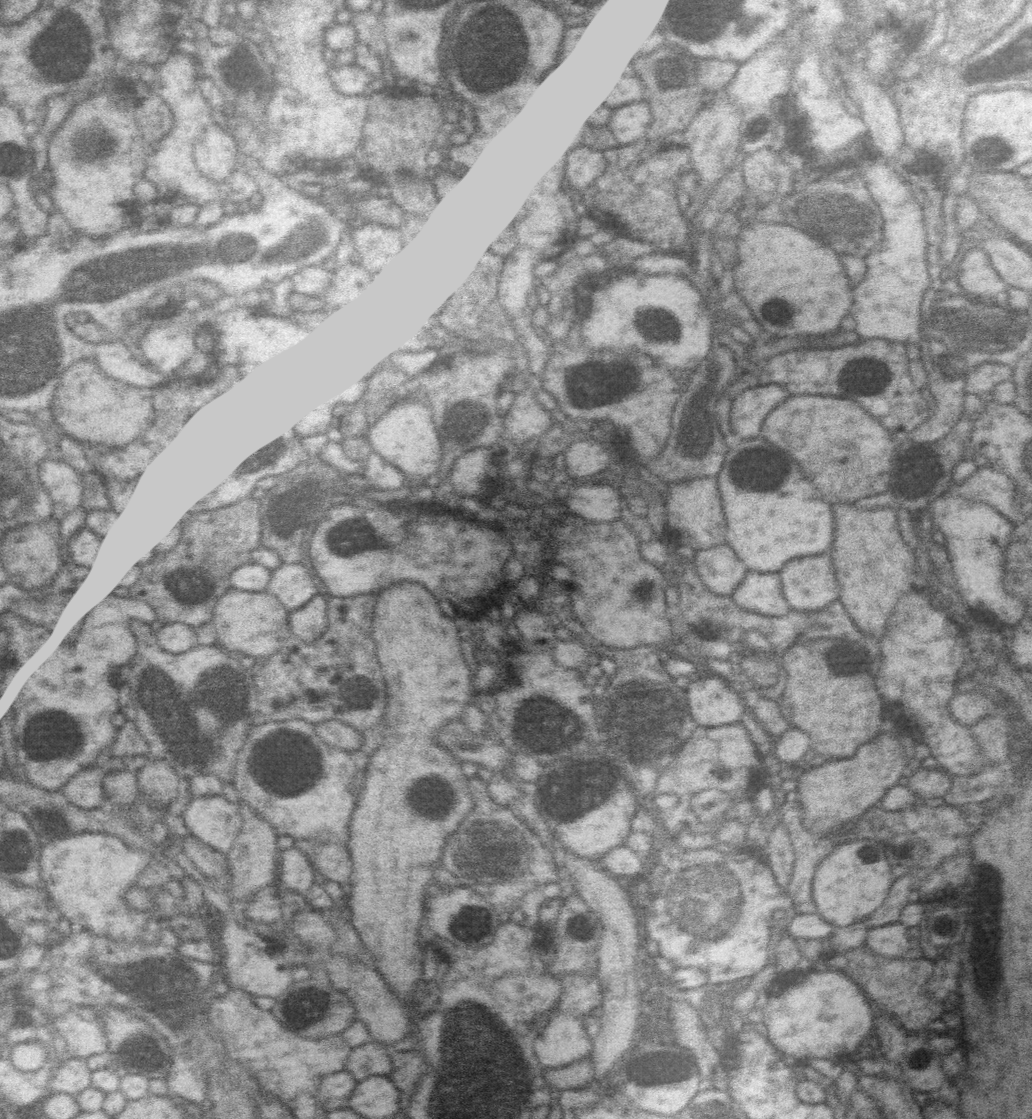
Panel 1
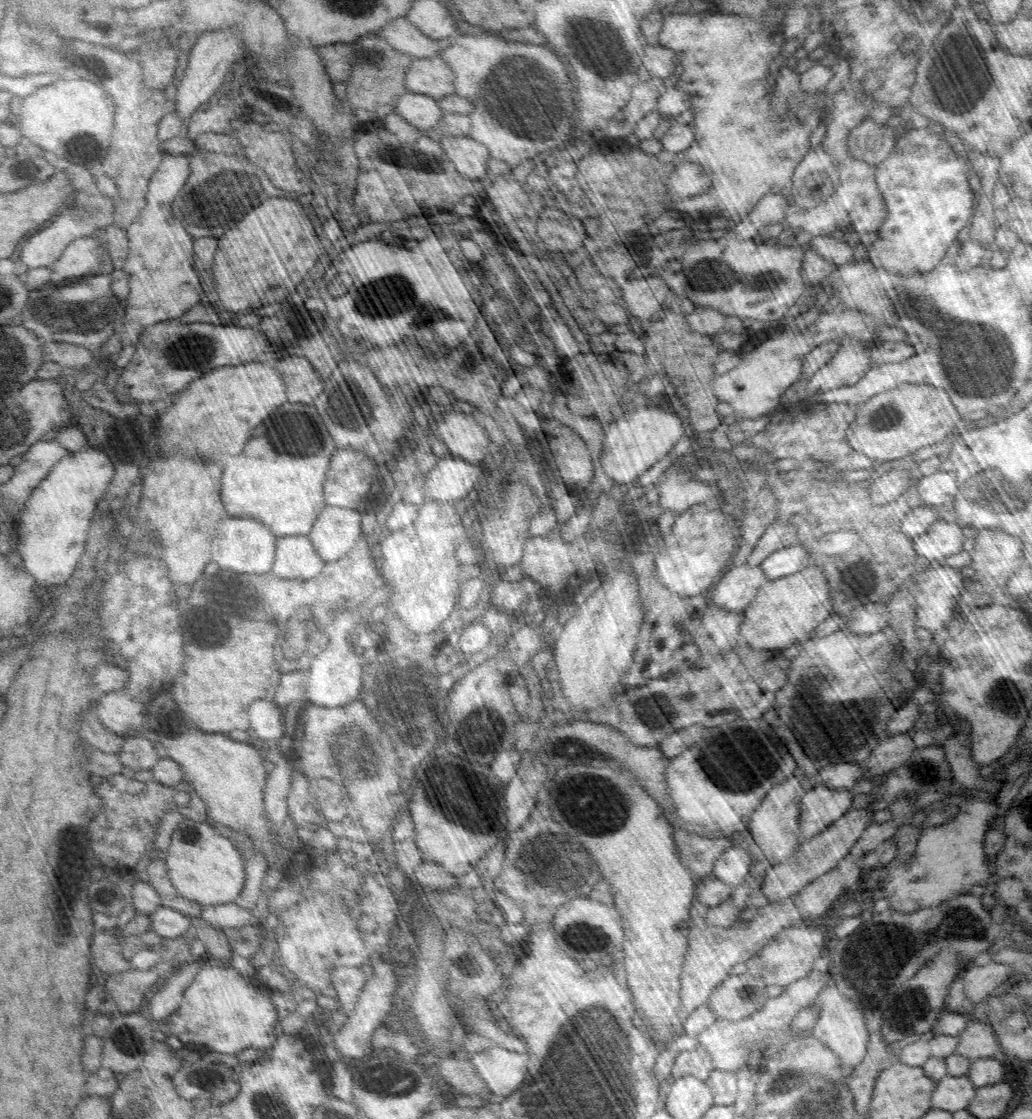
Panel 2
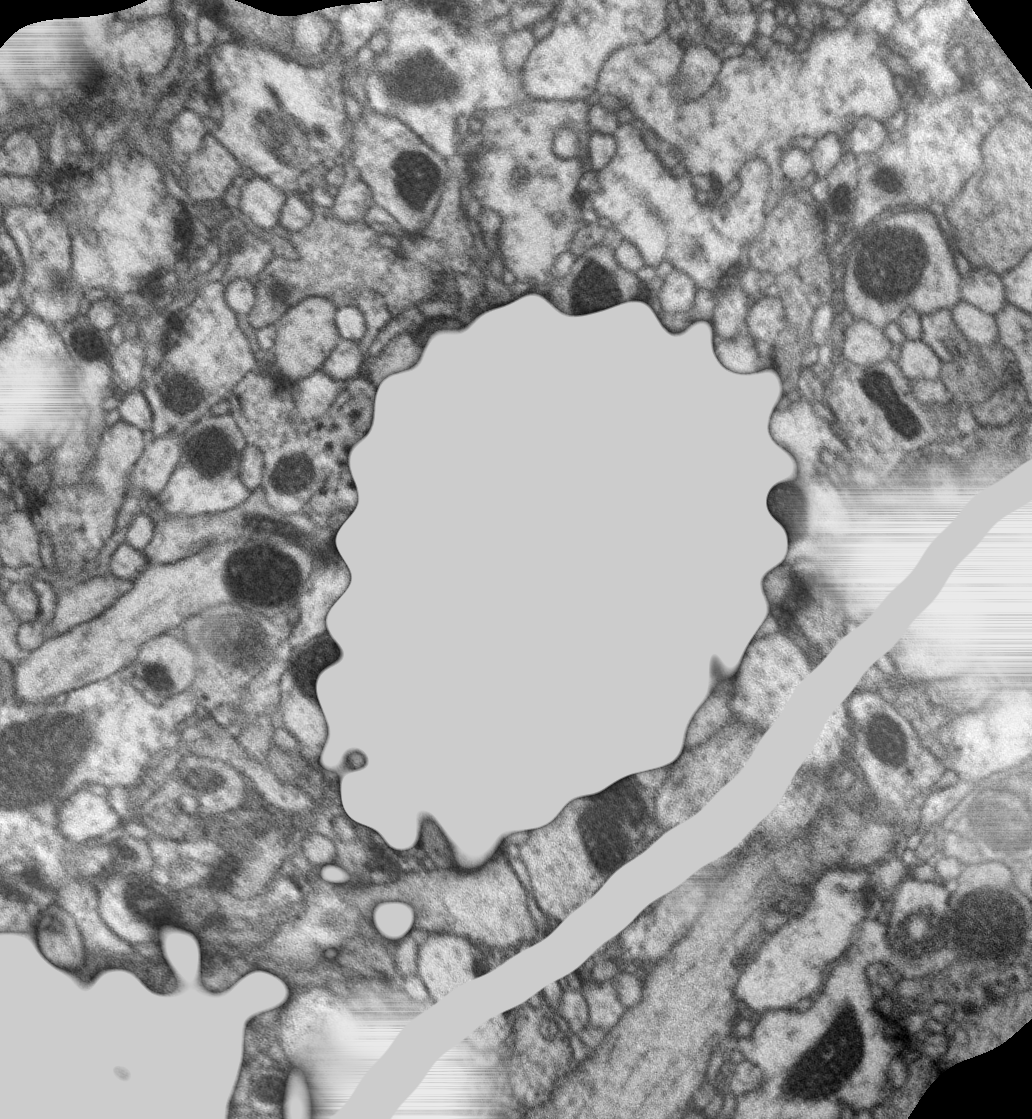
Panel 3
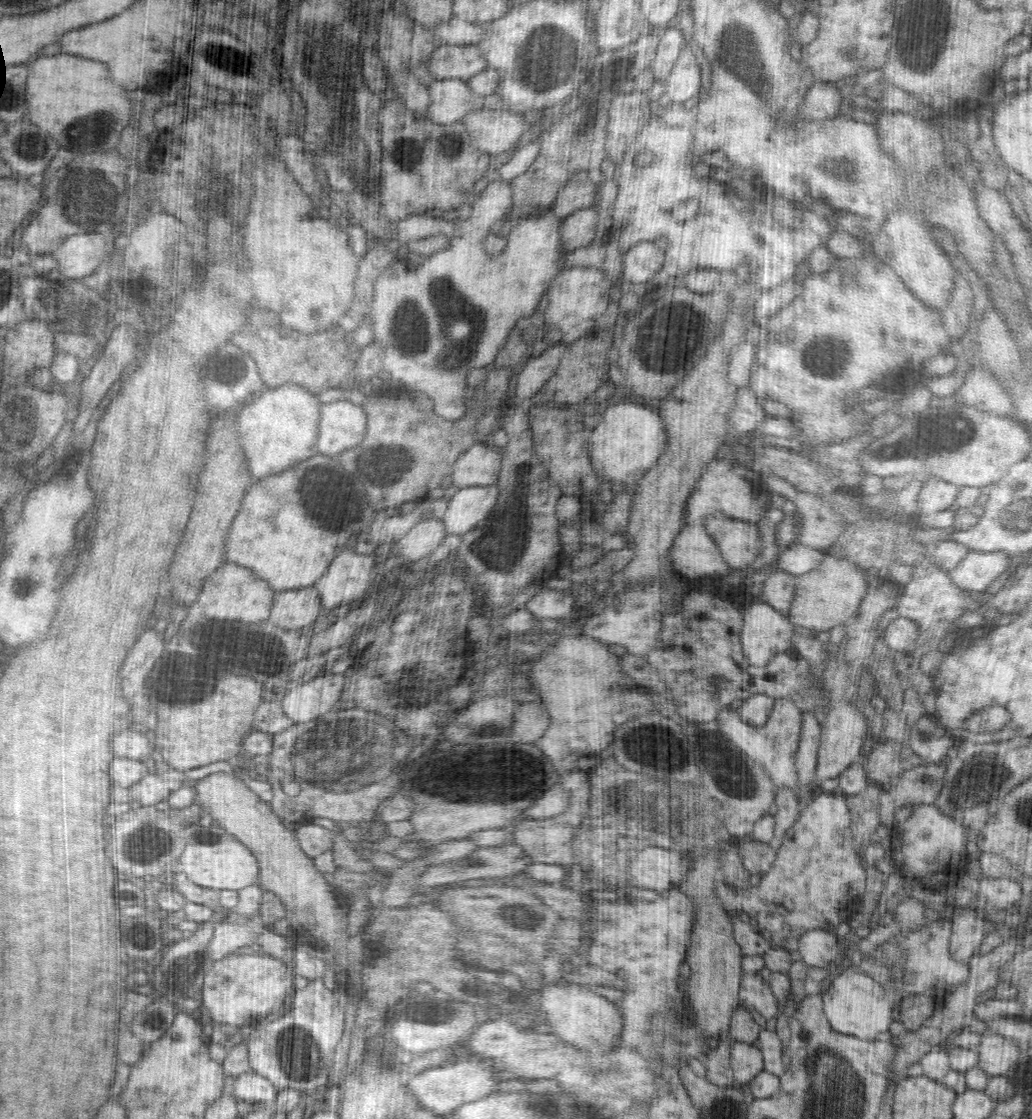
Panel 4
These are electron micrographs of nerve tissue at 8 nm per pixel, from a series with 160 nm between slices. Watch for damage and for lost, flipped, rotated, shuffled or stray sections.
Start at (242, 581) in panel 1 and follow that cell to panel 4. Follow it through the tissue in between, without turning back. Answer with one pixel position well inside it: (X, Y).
(797, 559)

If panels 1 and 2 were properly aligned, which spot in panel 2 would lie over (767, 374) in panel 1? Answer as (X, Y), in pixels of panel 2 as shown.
(275, 345)

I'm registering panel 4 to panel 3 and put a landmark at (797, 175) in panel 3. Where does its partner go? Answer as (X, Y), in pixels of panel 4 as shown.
(669, 84)

